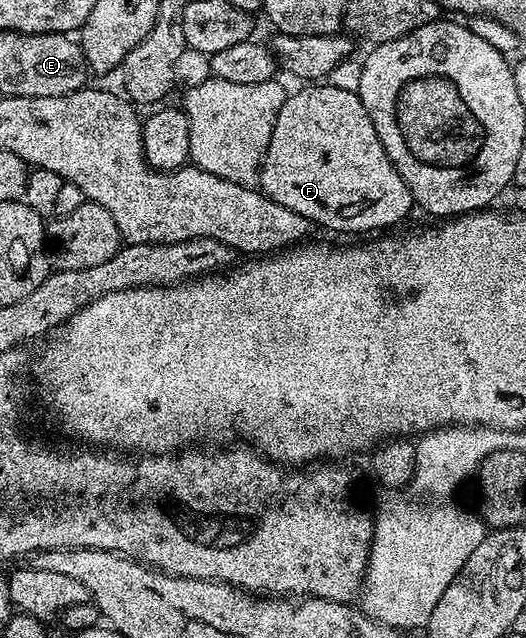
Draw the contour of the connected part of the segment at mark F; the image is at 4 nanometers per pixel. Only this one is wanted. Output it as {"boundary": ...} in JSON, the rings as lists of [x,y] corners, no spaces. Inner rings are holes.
{"boundary":[[[312,82],[301,87],[304,88],[301,92],[293,91],[286,98],[282,110],[278,110],[278,118],[274,122],[274,134],[270,134],[270,146],[266,150],[264,161],[260,163],[259,191],[274,202],[278,202],[278,206],[286,206],[290,210],[295,210],[297,214],[302,214],[302,218],[309,220],[313,226],[320,227],[321,224],[322,227],[329,228],[332,232],[372,232],[368,234],[376,234],[381,230],[391,229],[388,228],[391,224],[402,223],[411,212],[414,212],[414,201],[410,190],[406,186],[406,182],[402,182],[402,174],[398,174],[398,170],[390,162],[390,158],[378,138],[378,130],[374,130],[374,122],[370,122],[370,114],[366,114],[366,106],[362,106],[359,96],[351,87],[339,88],[336,84],[328,83],[332,82]]]}

